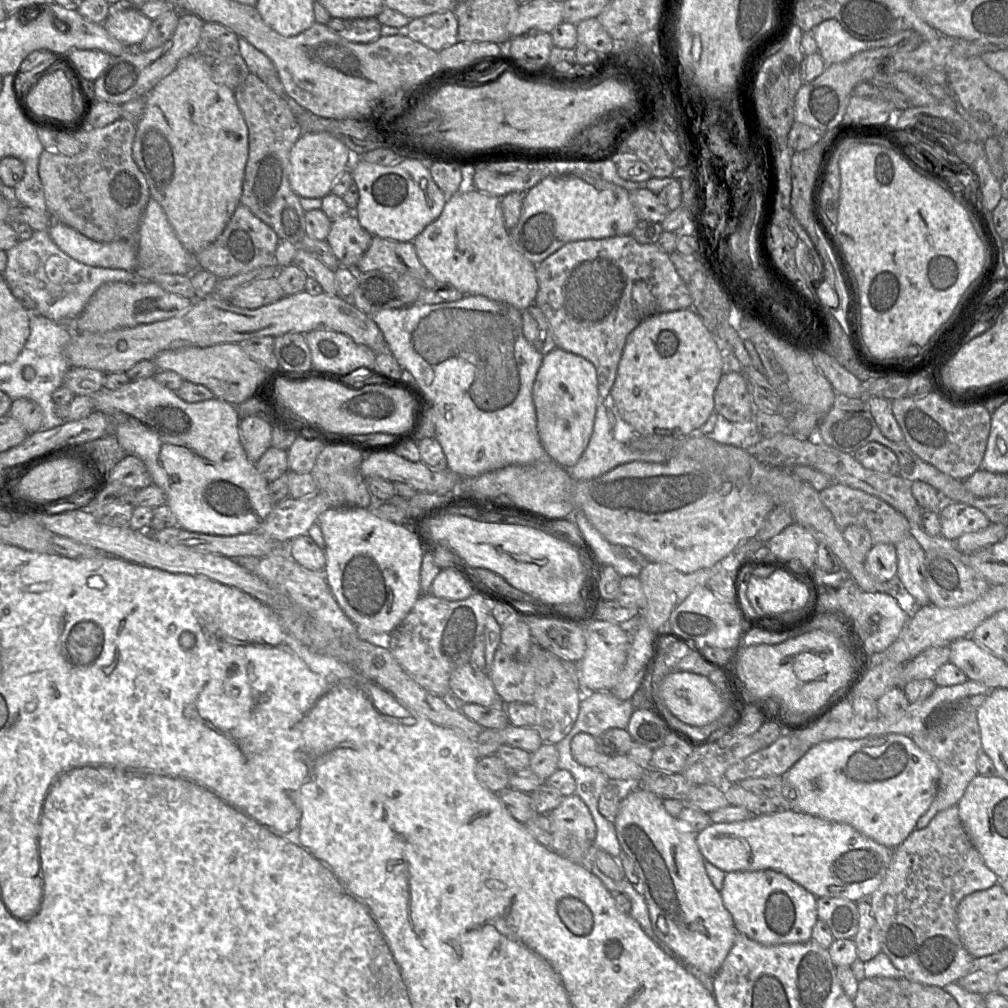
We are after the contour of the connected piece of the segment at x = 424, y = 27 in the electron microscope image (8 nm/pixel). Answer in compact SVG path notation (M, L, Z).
M453 10L433 13L410 20L405 36L439 52L458 42L458 21Z

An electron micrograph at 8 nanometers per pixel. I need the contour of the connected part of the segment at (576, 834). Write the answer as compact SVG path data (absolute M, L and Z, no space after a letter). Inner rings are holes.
M576 794L565 796L548 814L552 849L571 862L584 864L596 837L596 824L585 802Z

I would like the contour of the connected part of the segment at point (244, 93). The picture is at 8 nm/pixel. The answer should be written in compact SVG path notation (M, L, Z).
M249 73L245 81L236 88L235 98L248 128L249 146L240 202L271 227L280 240L297 245L306 235L305 211L301 207L299 196L291 188L288 176L290 151L302 135L302 128L286 100L274 93L254 73Z

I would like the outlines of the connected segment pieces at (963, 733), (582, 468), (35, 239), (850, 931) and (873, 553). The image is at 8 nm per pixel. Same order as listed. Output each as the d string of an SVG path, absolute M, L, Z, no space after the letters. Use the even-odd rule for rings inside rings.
M971 712L962 724L942 738L929 735L910 737L921 750L932 757L939 769L937 792L927 811L916 823L916 829L919 830L925 828L938 812L958 804L969 782L978 774L977 758L982 751L982 743L976 712Z
M602 399L598 401L596 408L596 415L594 419L593 432L589 439L588 445L579 460L571 468L566 468L573 481L584 481L599 477L613 468L633 461L650 462L650 463L662 463L668 460L669 456L658 451L638 451L632 449L631 446L625 443L617 441L610 427L606 408Z
M48 229L34 231L31 238L19 241L6 254L7 266L3 276L10 288L22 289L36 302L43 316L61 324L74 320L102 285L138 280L134 271L94 267L78 262L54 243Z
M817 897L818 919L827 923L835 940L853 939L858 931L857 904L844 898Z
M875 544L864 559L867 572L881 582L896 576L898 559L894 544Z

